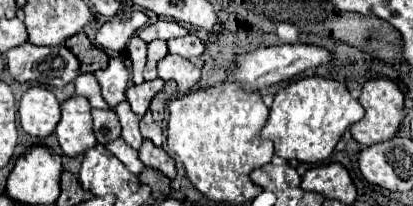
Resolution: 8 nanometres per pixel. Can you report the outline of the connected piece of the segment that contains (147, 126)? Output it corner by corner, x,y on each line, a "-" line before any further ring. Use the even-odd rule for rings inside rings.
147,112
147,114
141,118
141,134
143,134
143,138
151,140
155,146
161,146
161,144
163,144
163,130
161,130
159,124
153,122
151,112

